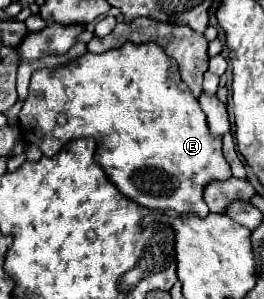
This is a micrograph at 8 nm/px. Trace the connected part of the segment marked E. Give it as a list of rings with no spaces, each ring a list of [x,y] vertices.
[[[155,42],[123,44],[119,50],[107,54],[87,52],[79,60],[57,70],[37,70],[31,76],[29,96],[19,112],[19,126],[27,144],[35,144],[45,156],[55,156],[67,142],[83,138],[97,140],[97,162],[103,166],[107,178],[131,200],[149,210],[175,210],[179,214],[195,214],[205,218],[209,214],[203,202],[203,188],[217,180],[229,180],[231,168],[221,152],[221,138],[209,132],[205,114],[179,78],[177,62],[169,58]]]

